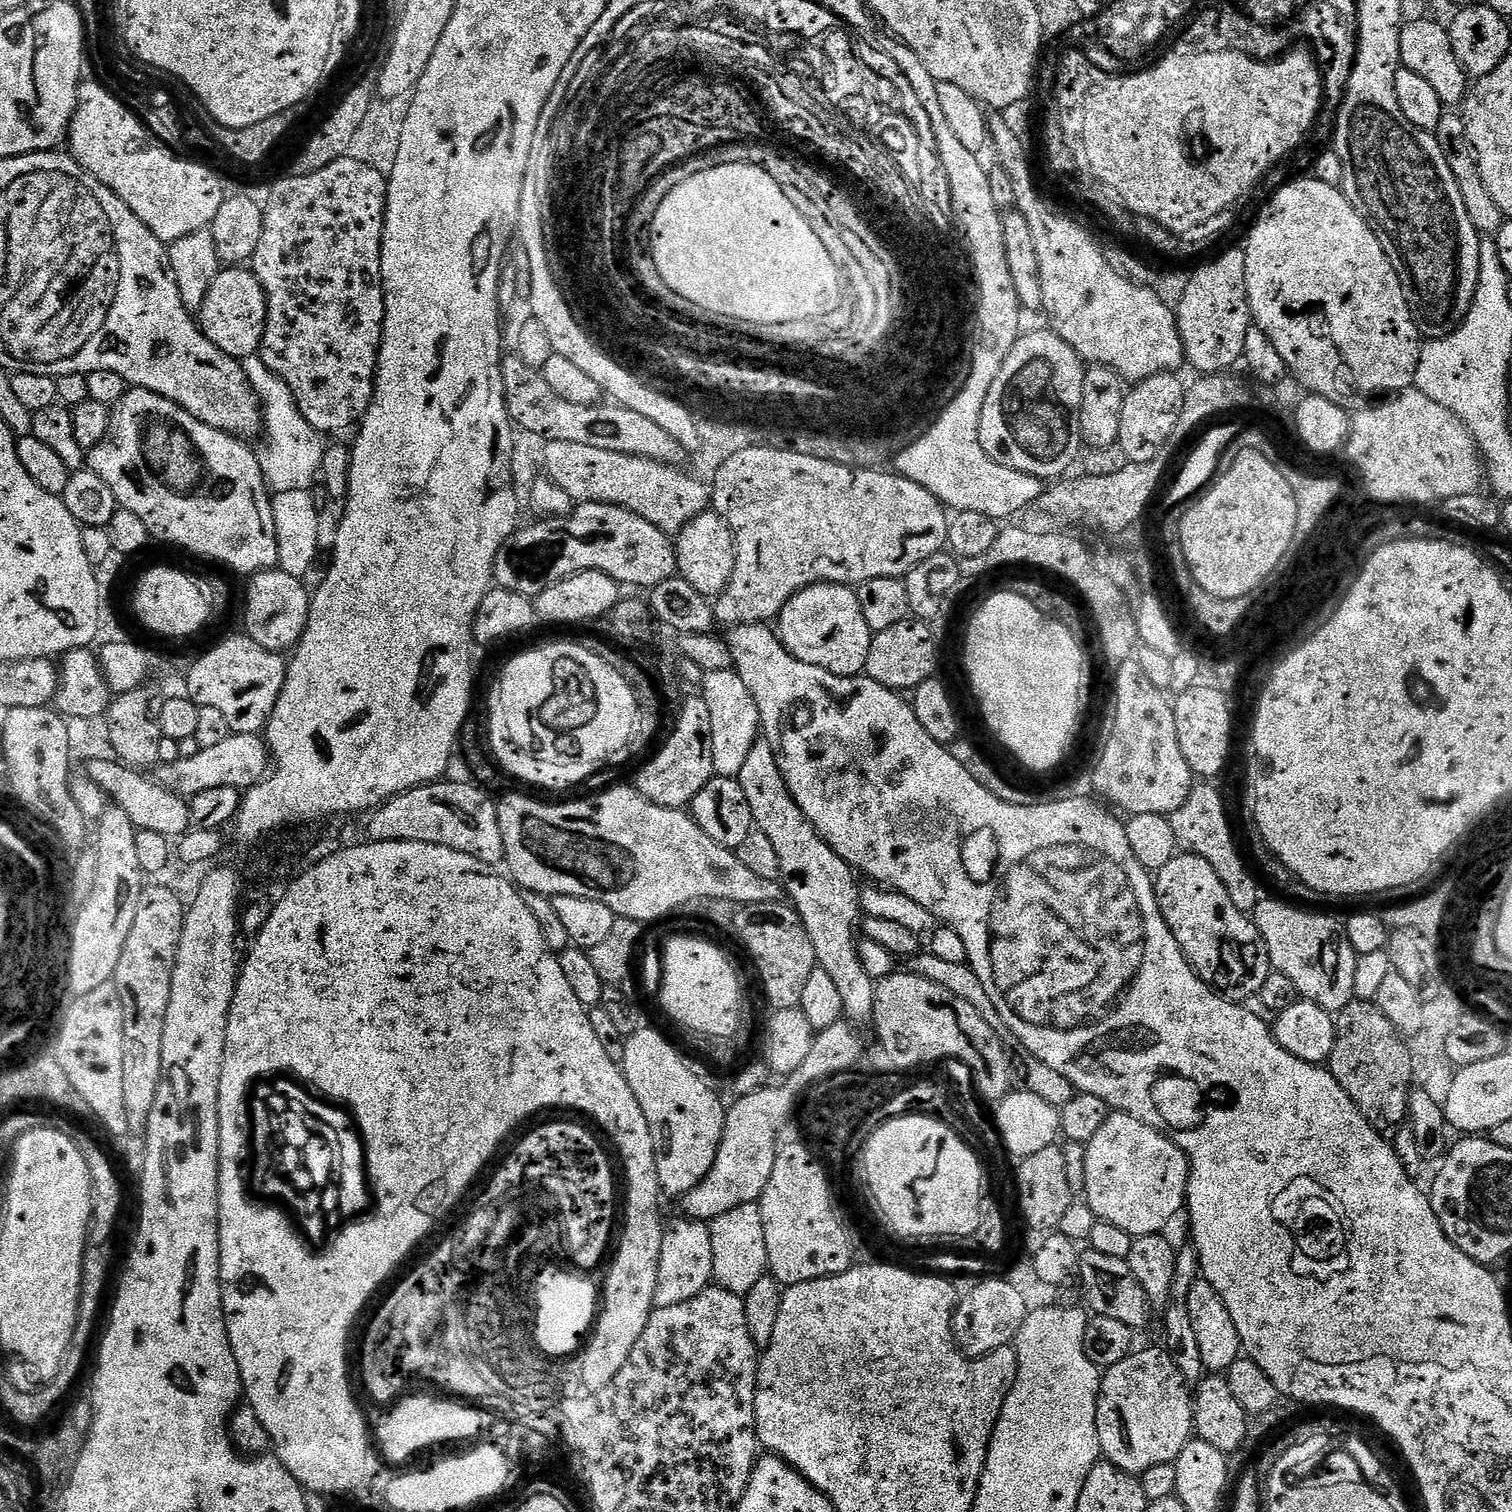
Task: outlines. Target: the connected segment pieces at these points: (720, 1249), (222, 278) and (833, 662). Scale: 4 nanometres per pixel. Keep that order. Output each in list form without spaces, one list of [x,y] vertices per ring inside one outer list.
[[[759,1203],[747,1204],[746,1206],[738,1206],[734,1210],[726,1210],[726,1214],[722,1214],[719,1218],[711,1221],[710,1224],[710,1246],[714,1246],[714,1270],[712,1275],[715,1283],[721,1288],[725,1288],[727,1292],[732,1292],[735,1296],[747,1296],[750,1290],[754,1290],[754,1282],[758,1282],[768,1272],[768,1255],[766,1254],[766,1230],[762,1230],[762,1210]]]
[[[244,266],[225,267],[214,278],[199,308],[200,329],[226,354],[245,358],[261,351],[268,325],[268,296],[255,272]]]
[[[812,584],[781,610],[778,617],[780,643],[794,658],[818,666],[835,676],[858,676],[870,658],[873,632],[862,618],[856,588],[846,584]]]

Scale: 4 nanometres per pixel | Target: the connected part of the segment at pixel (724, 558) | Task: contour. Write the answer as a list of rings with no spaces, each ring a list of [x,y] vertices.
[[[705,510],[684,527],[674,543],[679,579],[690,582],[698,594],[709,598],[719,596],[730,582],[736,565],[736,538],[732,535],[732,527],[715,510]]]

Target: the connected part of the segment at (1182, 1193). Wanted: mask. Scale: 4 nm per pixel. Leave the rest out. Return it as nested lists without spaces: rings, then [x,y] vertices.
[[[1113,1111],[1102,1122],[1098,1134],[1083,1149],[1084,1152],[1084,1196],[1088,1199],[1088,1208],[1096,1215],[1097,1221],[1118,1226],[1131,1236],[1159,1236],[1164,1227],[1183,1213],[1188,1199],[1188,1174],[1190,1165],[1188,1155],[1169,1136],[1156,1128],[1138,1122],[1125,1112]]]

